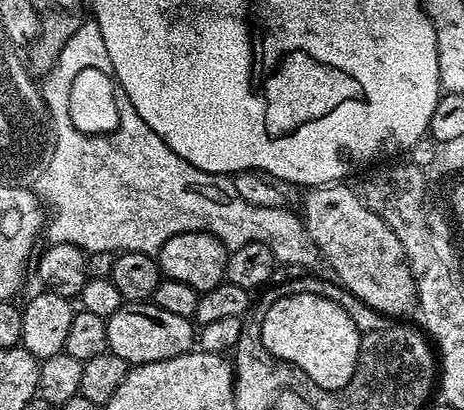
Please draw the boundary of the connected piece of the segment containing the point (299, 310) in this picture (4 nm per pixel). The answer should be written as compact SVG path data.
M311 293L288 295L277 299L264 318L262 337L263 345L271 356L295 365L302 372L302 376L312 379L325 389L342 389L348 383L348 379L352 379L362 342L362 334L359 333L356 323L348 319L348 311L344 311L344 307L336 307L332 299L324 299Z

